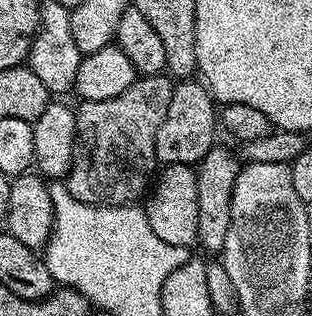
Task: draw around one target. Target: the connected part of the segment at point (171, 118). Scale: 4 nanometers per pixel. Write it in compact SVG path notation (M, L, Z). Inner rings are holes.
M193 77L174 82L171 105L167 105L167 117L163 117L163 125L159 125L159 133L155 137L158 164L200 163L201 158L215 146L213 134L216 131L219 131L219 111L208 86Z

